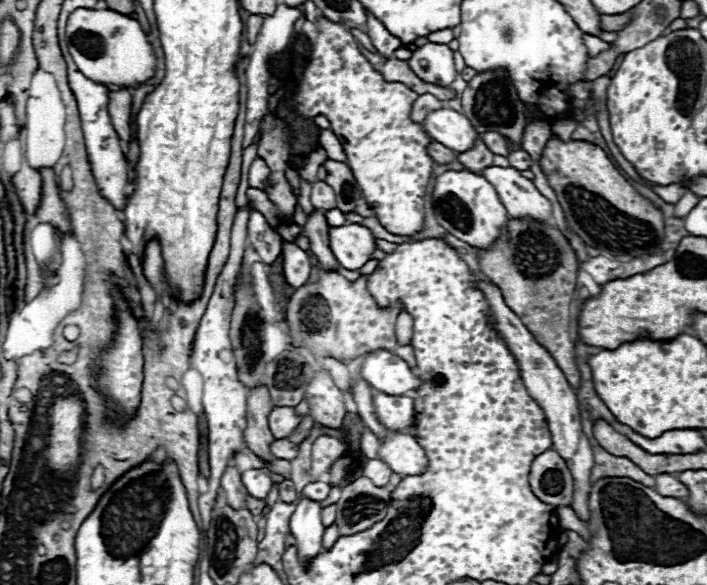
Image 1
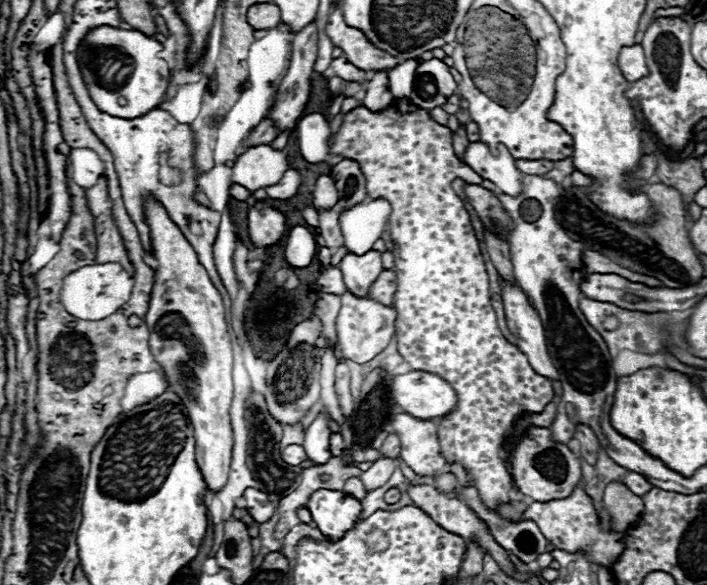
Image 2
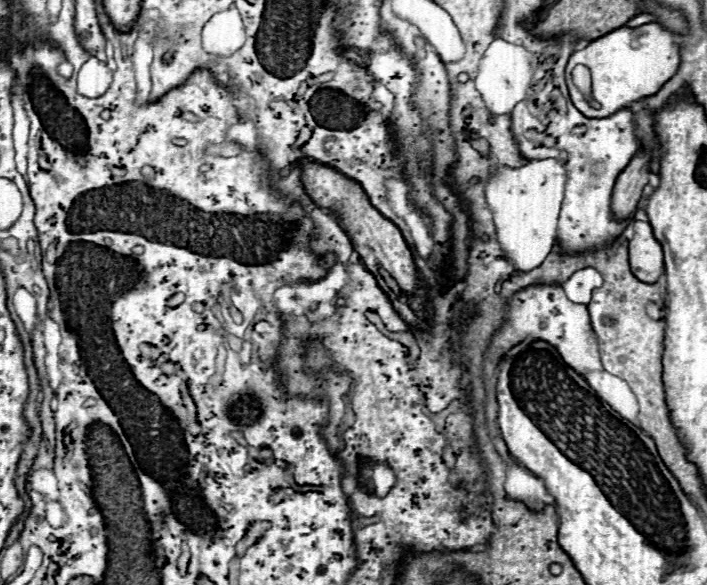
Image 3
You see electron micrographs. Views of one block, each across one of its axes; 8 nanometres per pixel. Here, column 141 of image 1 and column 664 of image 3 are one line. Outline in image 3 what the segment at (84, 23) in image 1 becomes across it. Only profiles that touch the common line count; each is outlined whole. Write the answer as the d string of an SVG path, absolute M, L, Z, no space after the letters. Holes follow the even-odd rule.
M652 22L652 24L642 24L638 28L620 26L604 34L602 38L592 40L586 48L576 50L568 60L568 68L566 68L568 80L570 80L570 70L576 64L586 64L592 72L590 96L598 104L598 108L590 106L590 102L574 84L568 84L574 106L588 118L606 118L616 114L630 102L656 94L676 74L680 66L680 42L678 42L680 38L682 38L680 34L664 28L662 24Z

